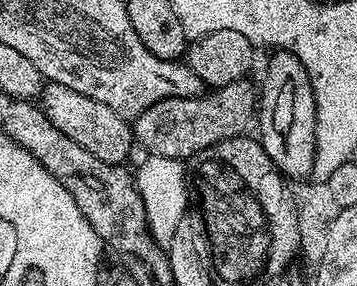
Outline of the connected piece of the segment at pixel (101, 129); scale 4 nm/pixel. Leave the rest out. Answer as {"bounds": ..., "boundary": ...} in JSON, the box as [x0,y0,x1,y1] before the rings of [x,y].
{"bounds":[41,82,133,164],"boundary":[[[47,82],[41,93],[41,107],[47,120],[53,122],[65,138],[73,138],[81,150],[89,150],[89,154],[101,158],[101,162],[123,164],[131,152],[131,144],[133,148],[133,128],[128,117],[117,114],[117,110],[109,110],[109,106],[105,106],[105,102],[97,102],[97,98],[77,94],[77,90],[69,90],[69,86]]]}

